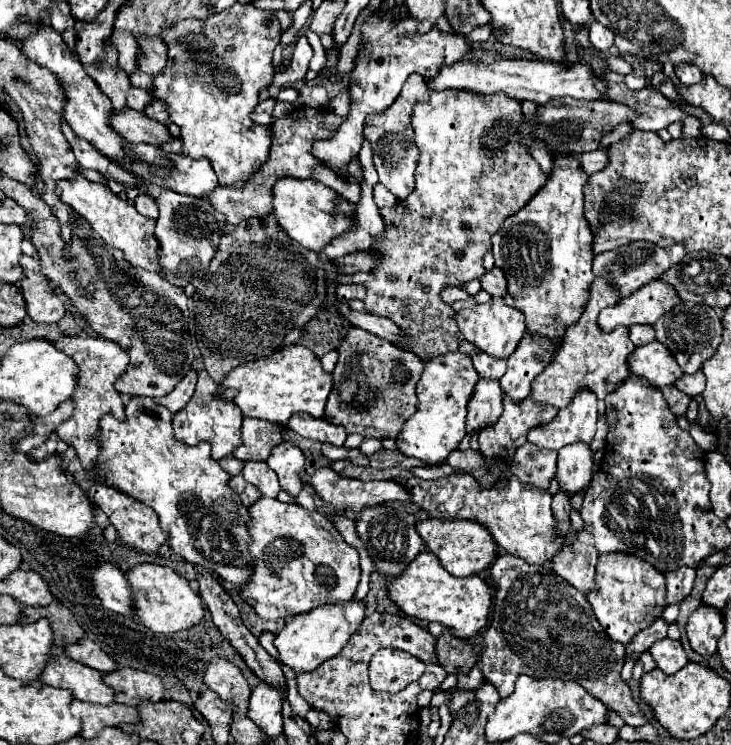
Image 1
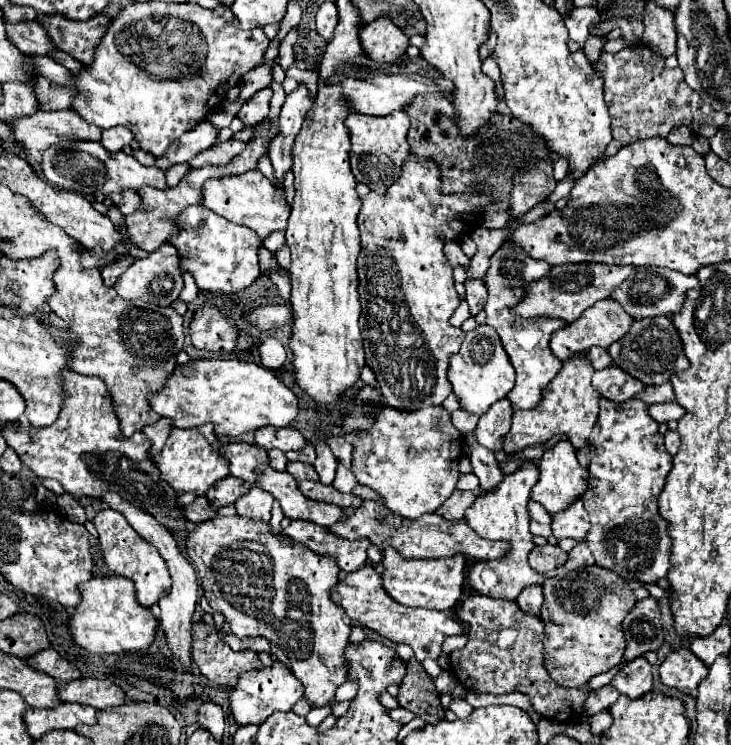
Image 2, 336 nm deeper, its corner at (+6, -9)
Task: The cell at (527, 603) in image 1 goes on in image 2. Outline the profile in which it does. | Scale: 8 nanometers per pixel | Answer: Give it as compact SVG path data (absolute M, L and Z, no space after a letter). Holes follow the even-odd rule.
M469 595L457 607L455 617L467 625L467 645L449 655L451 669L459 683L477 693L511 693L519 691L529 697L533 709L541 717L557 719L561 723L571 723L583 713L583 701L587 699L587 689L567 689L557 685L543 667L543 621L537 615L523 613L517 603L491 599L483 595Z

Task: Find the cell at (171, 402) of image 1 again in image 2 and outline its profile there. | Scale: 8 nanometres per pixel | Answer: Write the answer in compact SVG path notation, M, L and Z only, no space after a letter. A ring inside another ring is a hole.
M161 419L157 423L151 423L143 429L143 433L147 435L147 439L151 441L151 449L149 449L149 457L153 459L165 445L167 437L169 437L169 431L171 431L171 423L167 419Z

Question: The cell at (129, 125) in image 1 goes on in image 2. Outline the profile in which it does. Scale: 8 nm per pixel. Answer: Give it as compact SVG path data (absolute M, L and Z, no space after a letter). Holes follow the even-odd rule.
M73 109L67 111L35 111L31 117L19 117L15 121L5 121L11 127L11 135L17 143L21 143L25 149L37 149L43 151L51 147L53 143L71 143L71 141L99 141L101 129L97 125L91 125L83 121Z

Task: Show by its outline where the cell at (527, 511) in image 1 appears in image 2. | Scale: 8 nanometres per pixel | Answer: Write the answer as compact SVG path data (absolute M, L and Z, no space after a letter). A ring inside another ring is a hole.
M363 501L357 509L347 511L345 515L347 515L345 521L339 521L329 527L333 535L345 537L349 541L369 539L371 545L379 547L379 551L391 545L405 559L441 559L441 557L453 557L455 553L461 553L469 559L479 561L479 559L499 559L509 551L509 543L481 539L471 527L467 527L465 521L449 523L437 513L427 513L415 521L409 521L389 513L385 505L379 505L379 501Z

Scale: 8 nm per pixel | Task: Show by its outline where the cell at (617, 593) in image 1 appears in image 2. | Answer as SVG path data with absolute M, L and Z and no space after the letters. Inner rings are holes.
M591 565L591 567L583 567L583 569L575 569L571 573L565 573L563 577L549 577L543 583L543 595L545 595L545 603L541 607L541 617L543 617L543 621L547 621L543 665L549 673L549 677L557 685L583 687L591 677L605 673L623 661L625 637L621 631L621 623L635 605L635 595L623 577L611 573L609 569Z

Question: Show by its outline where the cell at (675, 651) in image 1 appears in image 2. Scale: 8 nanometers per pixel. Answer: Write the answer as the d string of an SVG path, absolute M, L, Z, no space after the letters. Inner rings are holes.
M639 657L631 663L625 663L619 673L611 679L611 685L631 697L631 699L637 699L641 695L645 695L647 691L651 691L653 687L653 675L651 675L651 665L645 657Z

